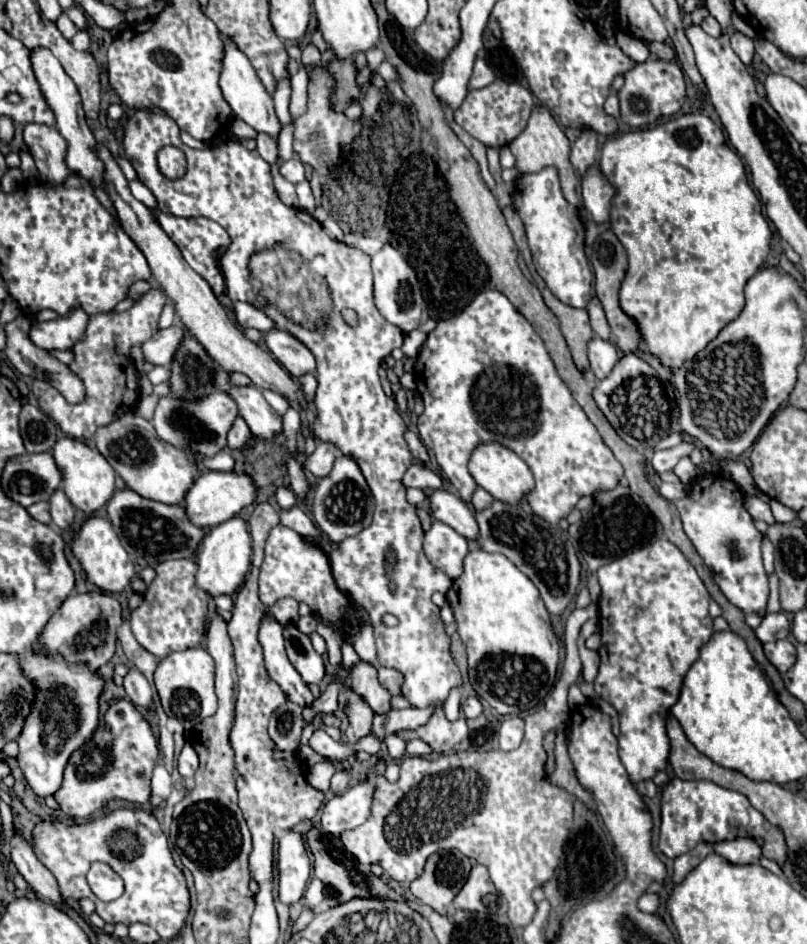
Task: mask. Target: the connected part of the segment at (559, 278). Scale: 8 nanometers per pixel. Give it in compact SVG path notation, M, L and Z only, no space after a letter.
M546 167L532 175L522 175L516 181L512 199L516 211L524 221L538 275L562 303L568 303L572 307L586 307L592 297L592 269L584 253L584 225L578 219L578 209L572 207L562 195L556 167Z

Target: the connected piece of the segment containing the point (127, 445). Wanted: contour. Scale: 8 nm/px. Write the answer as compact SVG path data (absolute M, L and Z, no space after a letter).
M122 415L114 423L98 427L94 433L94 445L124 479L126 487L146 499L180 505L184 501L184 491L188 491L188 487L194 483L196 465L192 459L188 459L184 451L164 443L156 435L152 423L138 415Z

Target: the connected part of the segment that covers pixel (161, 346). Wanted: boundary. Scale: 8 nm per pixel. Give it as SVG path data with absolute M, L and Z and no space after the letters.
M178 323L168 329L160 329L148 343L142 345L146 361L154 365L170 365L182 339L184 339L184 329Z

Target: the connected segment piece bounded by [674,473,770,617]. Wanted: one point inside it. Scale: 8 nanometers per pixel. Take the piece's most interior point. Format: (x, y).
(713, 513)

